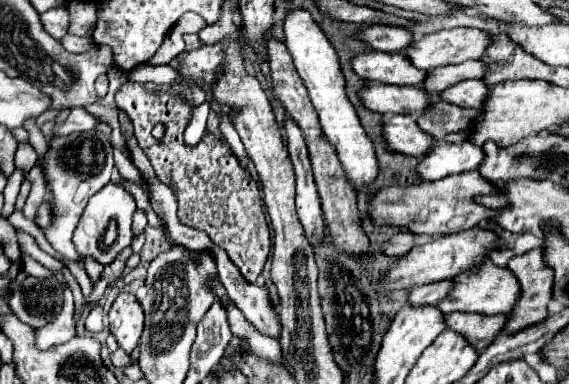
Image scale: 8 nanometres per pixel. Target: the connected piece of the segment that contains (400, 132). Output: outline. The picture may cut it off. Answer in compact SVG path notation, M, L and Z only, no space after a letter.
M387 115L383 135L391 151L423 159L433 147L433 137L427 135L411 115Z

